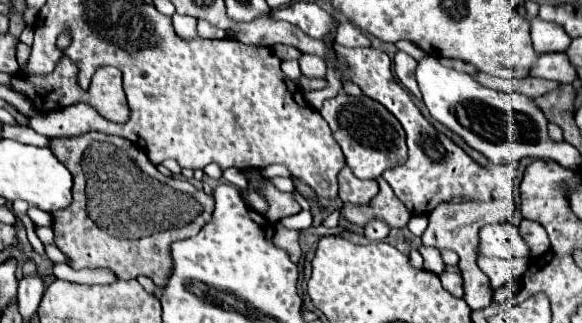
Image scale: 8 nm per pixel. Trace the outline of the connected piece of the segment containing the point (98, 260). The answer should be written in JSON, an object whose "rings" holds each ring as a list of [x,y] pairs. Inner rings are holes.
{"rings":[[[85,133],[77,137],[59,137],[51,139],[49,147],[53,149],[53,155],[67,165],[67,169],[73,173],[73,201],[69,207],[59,209],[57,213],[51,213],[53,217],[53,233],[55,233],[55,245],[67,255],[69,267],[75,271],[79,269],[109,269],[117,279],[135,279],[137,275],[149,277],[157,287],[163,287],[171,275],[171,255],[169,245],[179,239],[193,237],[201,231],[203,225],[209,223],[211,213],[215,209],[213,195],[203,193],[203,189],[195,189],[189,181],[183,181],[179,177],[165,177],[161,175],[155,165],[147,159],[147,155],[129,139],[105,135],[105,133]],[[89,199],[103,199],[95,205],[87,205]],[[87,207],[117,207],[113,213],[111,223],[95,221],[91,219],[91,209]]]}

